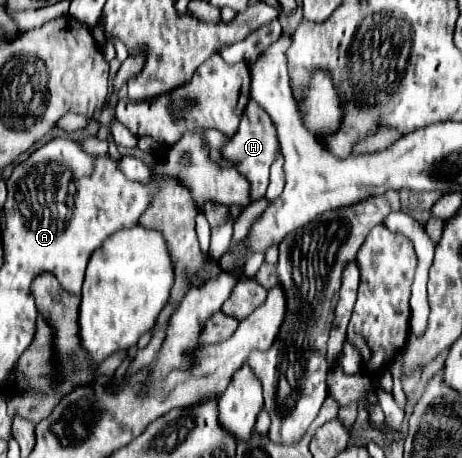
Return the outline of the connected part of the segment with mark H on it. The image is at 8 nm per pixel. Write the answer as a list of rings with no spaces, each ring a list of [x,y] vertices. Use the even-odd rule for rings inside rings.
[[[248,102],[248,106],[244,108],[244,112],[240,116],[240,126],[238,126],[236,134],[222,148],[222,152],[224,152],[226,158],[230,158],[236,164],[240,174],[244,174],[250,180],[252,200],[258,200],[266,194],[268,172],[270,172],[270,164],[274,162],[276,150],[278,150],[278,138],[276,138],[276,128],[274,128],[270,116],[256,102]]]

